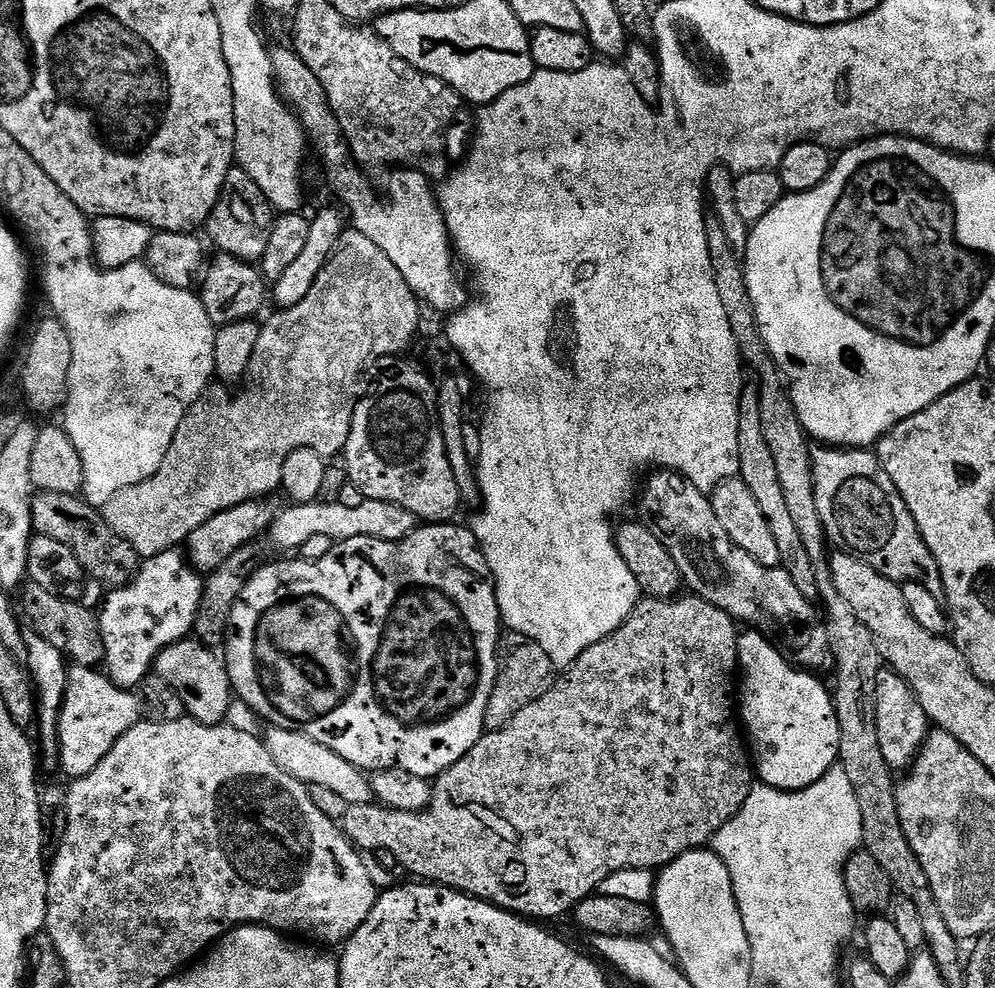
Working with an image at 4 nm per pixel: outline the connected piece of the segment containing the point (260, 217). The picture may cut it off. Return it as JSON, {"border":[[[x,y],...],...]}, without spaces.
{"border":[[[233,166],[226,174],[226,182],[220,187],[218,202],[208,215],[208,236],[225,256],[233,256],[245,262],[258,262],[266,250],[270,238],[274,209],[262,190],[246,174],[246,170]]]}

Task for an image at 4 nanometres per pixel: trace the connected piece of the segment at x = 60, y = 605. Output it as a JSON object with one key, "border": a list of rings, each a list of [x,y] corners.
{"border":[[[31,582],[25,583],[19,589],[18,595],[18,608],[22,613],[23,623],[36,632],[38,638],[46,638],[46,642],[50,642],[54,650],[58,650],[73,665],[81,668],[96,668],[103,661],[104,646],[100,642],[100,621],[93,609],[87,608],[83,602],[76,601],[75,604],[72,600],[64,600],[72,598],[42,590],[42,586]]]}

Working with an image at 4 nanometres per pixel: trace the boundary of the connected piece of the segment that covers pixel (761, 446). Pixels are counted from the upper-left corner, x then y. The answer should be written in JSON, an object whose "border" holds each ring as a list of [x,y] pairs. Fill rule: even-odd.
{"border":[[[744,390],[740,394],[740,409],[738,410],[738,462],[741,480],[746,482],[747,489],[758,502],[758,510],[774,536],[774,543],[778,546],[780,567],[785,568],[794,586],[803,596],[812,598],[817,595],[816,569],[812,559],[806,554],[802,542],[802,534],[794,526],[790,510],[786,506],[786,497],[782,495],[782,486],[778,482],[778,470],[774,467],[774,458],[770,455],[770,446],[766,446],[766,438],[762,434],[762,418],[758,414],[758,394],[755,390]]]}

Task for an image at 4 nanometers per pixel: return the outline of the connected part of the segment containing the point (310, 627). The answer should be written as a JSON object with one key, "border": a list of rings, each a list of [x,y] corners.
{"border":[[[428,522],[401,540],[350,538],[333,543],[326,558],[281,560],[284,560],[281,564],[265,563],[256,569],[236,599],[228,619],[228,634],[222,645],[222,656],[226,661],[228,681],[232,683],[232,691],[239,703],[241,700],[250,711],[257,712],[265,720],[265,725],[285,728],[291,732],[311,730],[318,743],[334,750],[334,754],[346,758],[346,762],[361,770],[382,772],[385,768],[400,768],[415,776],[435,778],[454,766],[454,762],[464,757],[485,733],[486,702],[496,680],[494,665],[498,660],[502,631],[495,587],[491,579],[484,577],[483,580],[476,573],[484,564],[484,555],[480,552],[471,527],[459,528],[456,522]]]}

